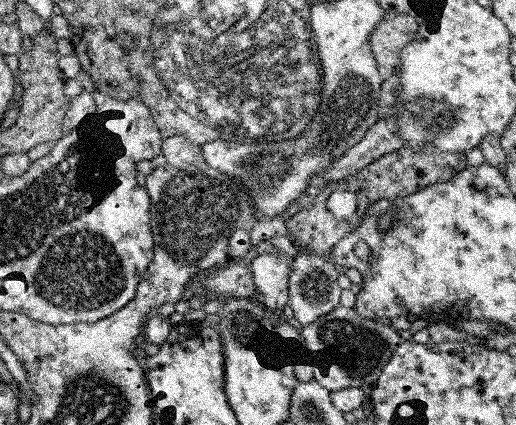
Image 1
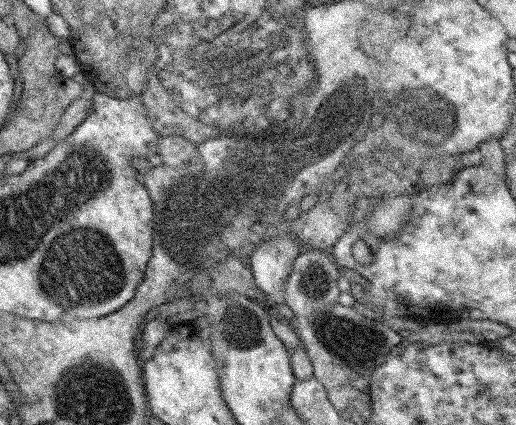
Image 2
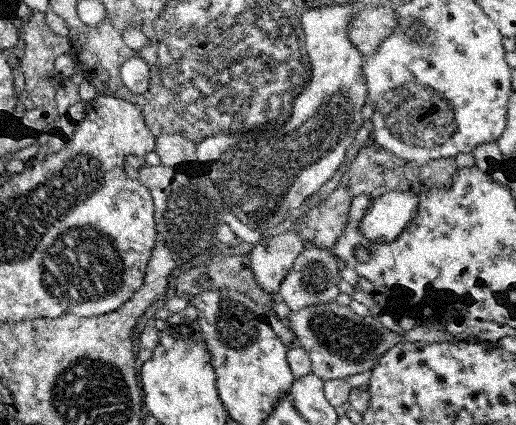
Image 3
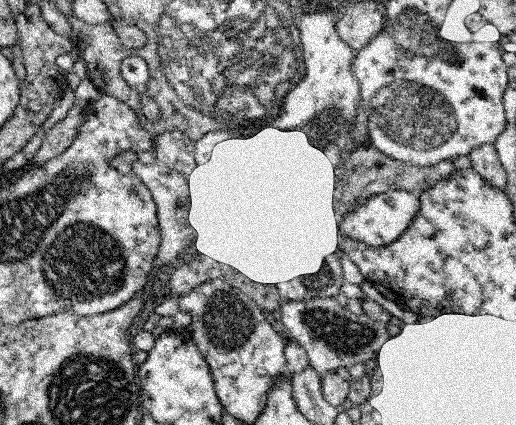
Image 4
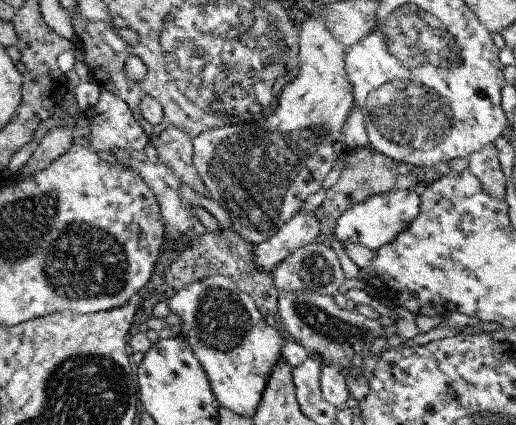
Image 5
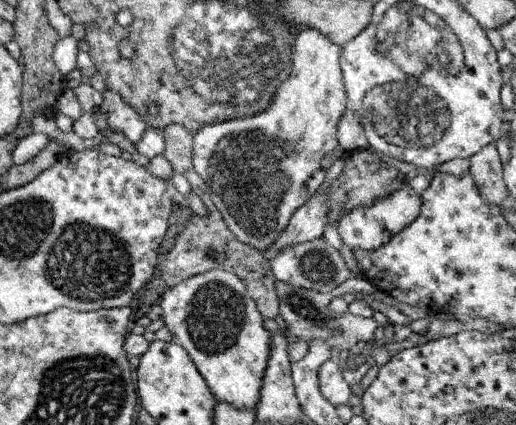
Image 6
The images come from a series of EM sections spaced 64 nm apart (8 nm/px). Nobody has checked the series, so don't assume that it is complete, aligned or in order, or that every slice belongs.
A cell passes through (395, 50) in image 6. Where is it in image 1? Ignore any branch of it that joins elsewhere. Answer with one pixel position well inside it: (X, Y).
(455, 82)

